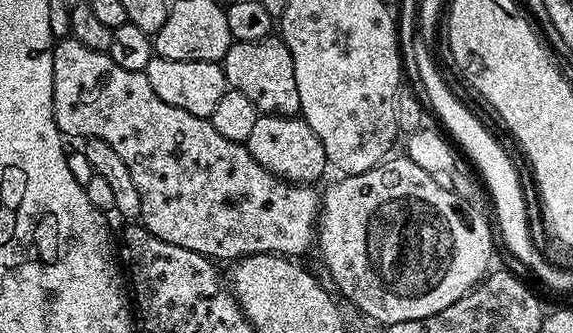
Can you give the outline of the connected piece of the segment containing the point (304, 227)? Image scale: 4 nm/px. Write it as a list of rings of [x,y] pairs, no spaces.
[[[60,38],[53,46],[53,116],[57,128],[68,139],[79,138],[86,140],[96,138],[105,140],[121,160],[125,160],[125,168],[129,168],[129,176],[133,176],[133,185],[137,188],[137,196],[141,196],[141,212],[139,218],[141,225],[153,236],[165,240],[165,244],[177,244],[177,248],[189,248],[189,252],[206,254],[212,260],[219,258],[231,258],[238,260],[247,258],[251,254],[282,254],[284,256],[299,256],[307,249],[312,249],[313,243],[317,238],[317,223],[319,220],[319,208],[321,205],[321,194],[314,185],[296,184],[278,178],[276,174],[270,174],[257,160],[253,160],[251,153],[247,151],[246,145],[241,142],[230,142],[213,128],[210,118],[193,116],[193,112],[185,112],[185,108],[173,108],[173,104],[165,104],[157,92],[153,92],[153,87],[149,85],[146,73],[142,70],[130,70],[121,68],[121,64],[113,64],[109,55],[97,52],[93,48],[85,48],[81,40],[72,38]]]

